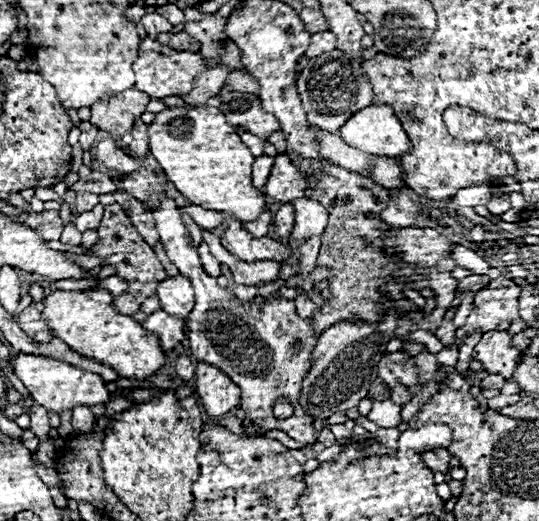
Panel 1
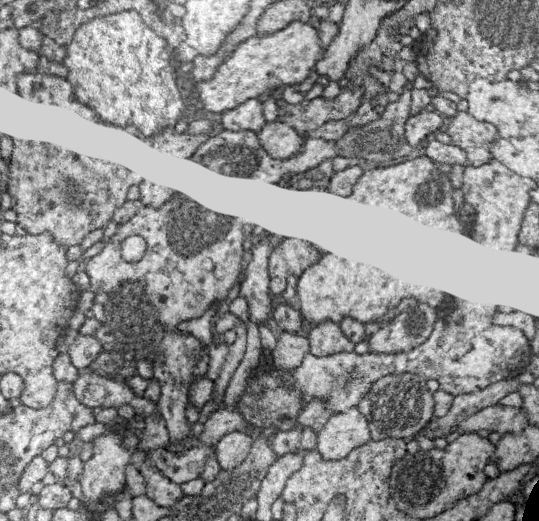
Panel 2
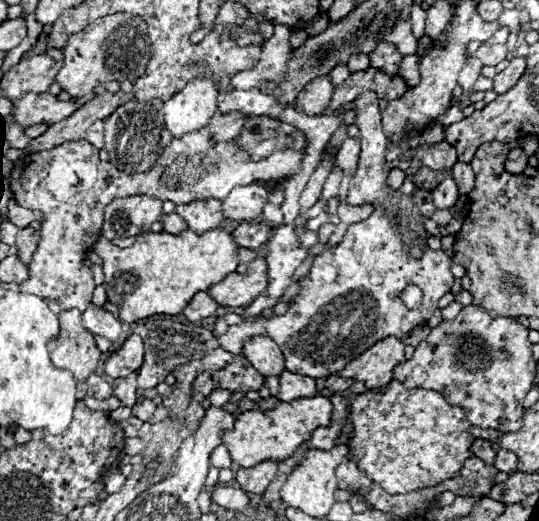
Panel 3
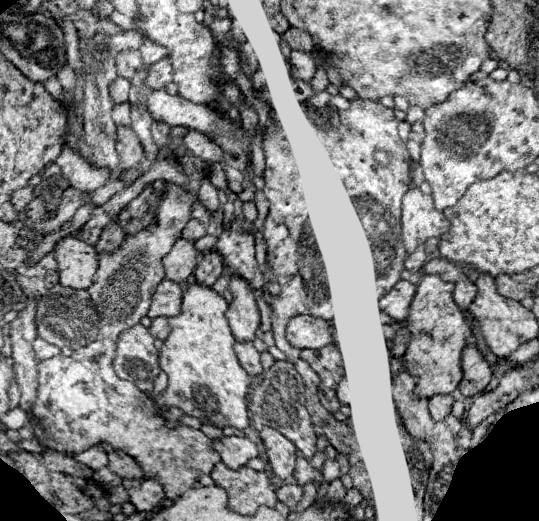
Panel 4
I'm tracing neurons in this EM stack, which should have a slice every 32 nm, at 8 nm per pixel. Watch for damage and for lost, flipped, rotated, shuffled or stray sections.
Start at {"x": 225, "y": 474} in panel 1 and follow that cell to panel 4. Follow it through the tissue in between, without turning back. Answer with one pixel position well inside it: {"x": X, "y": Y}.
{"x": 481, "y": 130}

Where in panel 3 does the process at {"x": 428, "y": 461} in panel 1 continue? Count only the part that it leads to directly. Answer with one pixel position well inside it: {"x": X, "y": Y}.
{"x": 517, "y": 162}

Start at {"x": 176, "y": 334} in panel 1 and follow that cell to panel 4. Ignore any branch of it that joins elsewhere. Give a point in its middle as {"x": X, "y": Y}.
{"x": 395, "y": 302}

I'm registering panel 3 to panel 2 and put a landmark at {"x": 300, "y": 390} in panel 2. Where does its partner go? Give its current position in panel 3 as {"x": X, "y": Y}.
{"x": 232, "y": 162}

